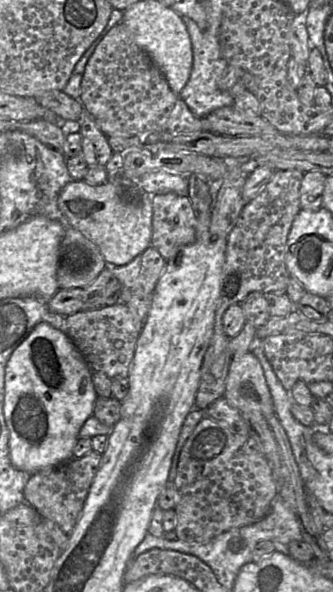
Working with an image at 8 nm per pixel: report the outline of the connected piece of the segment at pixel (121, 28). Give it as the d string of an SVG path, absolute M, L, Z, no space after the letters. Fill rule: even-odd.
M123 22L107 33L89 58L79 98L107 137L166 131L166 122L178 99L179 95L170 89L148 54L136 45Z

